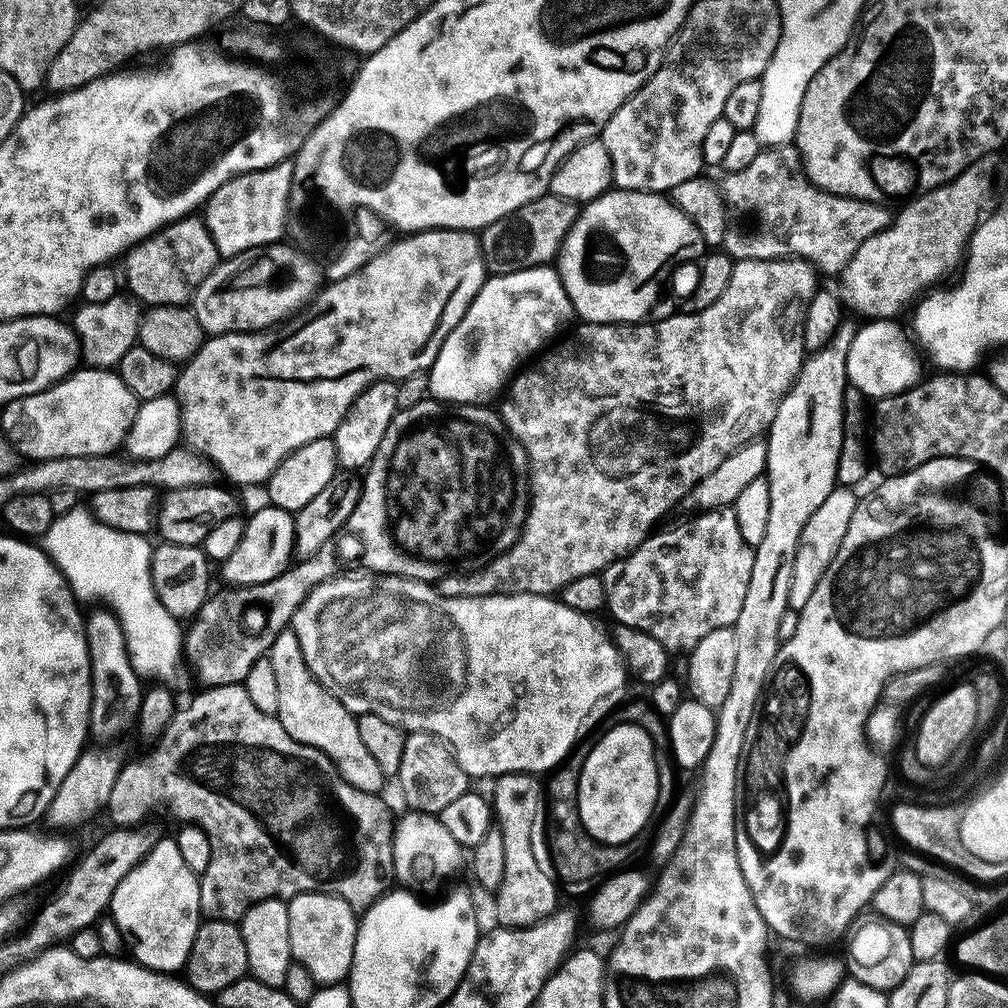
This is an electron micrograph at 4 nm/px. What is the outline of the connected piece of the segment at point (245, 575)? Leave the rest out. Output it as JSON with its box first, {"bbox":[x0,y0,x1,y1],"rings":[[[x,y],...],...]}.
{"bbox":[222,507,296,585],"rings":[[[263,507],[252,517],[247,517],[242,542],[238,542],[238,547],[234,549],[234,554],[230,554],[230,558],[222,561],[225,585],[270,582],[270,578],[278,578],[282,575],[293,559],[296,546],[296,521],[293,513],[281,508]]]}

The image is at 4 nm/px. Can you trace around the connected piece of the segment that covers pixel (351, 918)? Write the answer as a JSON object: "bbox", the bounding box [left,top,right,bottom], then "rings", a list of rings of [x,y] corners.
{"bbox":[287,892,358,986],"rings":[[[303,892],[291,897],[287,901],[287,906],[288,917],[290,918],[290,950],[293,961],[306,966],[306,970],[310,970],[317,985],[327,986],[347,981],[352,971],[356,929],[358,927],[358,916],[354,909],[345,900],[332,896],[329,892]]]}

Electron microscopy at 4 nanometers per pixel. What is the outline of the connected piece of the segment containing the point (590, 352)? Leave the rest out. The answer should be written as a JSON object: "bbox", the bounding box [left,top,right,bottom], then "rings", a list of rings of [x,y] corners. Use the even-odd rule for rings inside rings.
{"bbox":[438,258,818,596],"rings":[[[799,258],[738,260],[733,263],[730,282],[726,286],[722,298],[718,298],[718,302],[714,302],[714,306],[706,306],[706,310],[701,312],[681,311],[680,316],[668,316],[665,320],[658,321],[657,324],[648,324],[652,322],[637,322],[635,324],[580,322],[577,323],[578,326],[573,330],[572,336],[566,337],[561,344],[553,343],[543,355],[533,359],[523,370],[517,371],[506,392],[508,404],[498,408],[498,415],[501,420],[506,422],[507,431],[511,435],[512,432],[516,435],[516,440],[520,443],[519,447],[528,456],[530,469],[528,514],[524,517],[524,523],[511,546],[503,549],[499,554],[493,555],[492,561],[485,568],[480,568],[477,572],[470,573],[469,576],[456,576],[457,574],[443,576],[438,582],[440,595],[494,596],[513,592],[533,592],[535,596],[556,594],[564,589],[568,583],[572,583],[578,578],[603,573],[609,564],[614,564],[617,560],[624,559],[629,552],[633,552],[643,540],[648,539],[653,529],[659,525],[656,523],[675,504],[679,505],[683,501],[684,495],[695,484],[702,482],[702,478],[706,478],[706,474],[718,470],[718,466],[722,466],[722,462],[727,456],[734,454],[752,440],[761,439],[771,428],[774,418],[778,414],[778,406],[782,402],[782,398],[792,389],[792,383],[798,378],[800,368],[806,359],[804,315],[808,313],[810,290],[818,290],[816,276],[818,277],[817,269],[809,261]],[[706,398],[710,398],[712,406],[720,406],[724,410],[724,420],[726,420],[724,424],[716,424],[716,426],[712,424],[706,428],[706,426],[686,418],[686,414],[694,412],[696,404],[700,404]],[[674,428],[694,428],[704,438],[704,442],[700,444],[702,448],[696,448],[694,452],[690,452],[690,456],[682,456],[682,458],[678,458],[678,462],[672,462],[672,430]]]}

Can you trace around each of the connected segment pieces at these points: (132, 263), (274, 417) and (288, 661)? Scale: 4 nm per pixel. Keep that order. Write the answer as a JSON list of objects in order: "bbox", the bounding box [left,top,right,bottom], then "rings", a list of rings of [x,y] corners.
[{"bbox":[122,218,221,306],"rings":[[[185,218],[183,220],[175,220],[173,224],[165,224],[159,231],[153,232],[148,239],[135,244],[133,248],[129,248],[122,260],[122,263],[124,263],[122,276],[123,279],[124,276],[128,279],[129,289],[127,288],[127,291],[141,305],[178,304],[184,306],[191,301],[193,294],[196,292],[196,287],[205,283],[209,279],[207,276],[212,271],[214,273],[217,271],[221,259],[220,251],[214,246],[214,242],[210,238],[210,234],[207,228],[205,228],[203,221],[198,218]]]},{"bbox":[174,228,486,485],"rings":[[[455,228],[425,230],[405,235],[400,239],[404,240],[390,245],[385,252],[377,251],[370,258],[370,262],[366,262],[366,266],[362,270],[358,270],[352,276],[341,280],[331,281],[327,285],[329,288],[321,287],[318,295],[311,301],[310,307],[307,309],[307,312],[309,311],[308,317],[305,318],[301,328],[296,328],[293,332],[269,330],[266,332],[224,332],[221,336],[209,335],[200,349],[192,355],[191,360],[179,369],[174,392],[180,401],[180,423],[183,439],[193,449],[212,460],[219,471],[221,468],[234,483],[263,485],[272,477],[275,468],[294,450],[298,450],[306,442],[331,437],[337,426],[344,421],[344,415],[351,408],[352,401],[357,400],[375,380],[399,382],[410,374],[431,369],[442,342],[446,342],[450,330],[454,330],[454,326],[458,326],[458,322],[466,314],[470,302],[476,297],[480,287],[484,285],[486,279],[484,255],[480,249],[477,233],[472,230],[457,230]]]},{"bbox":[266,632,386,793],"rings":[[[279,632],[266,654],[274,662],[274,678],[278,681],[278,710],[274,715],[286,734],[298,742],[322,750],[341,776],[358,786],[358,790],[383,793],[386,777],[358,735],[356,716],[349,712],[335,692],[316,681],[316,675],[306,666],[295,632]]]}]

